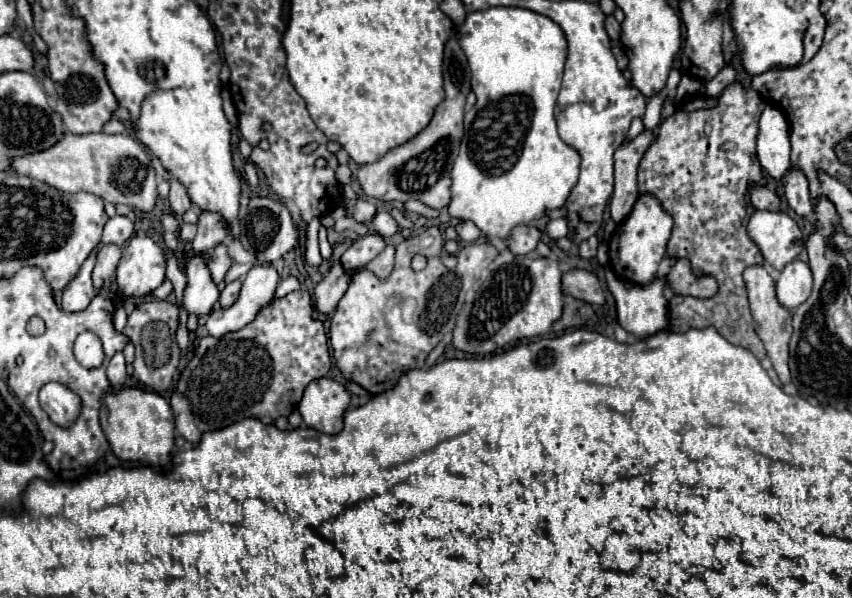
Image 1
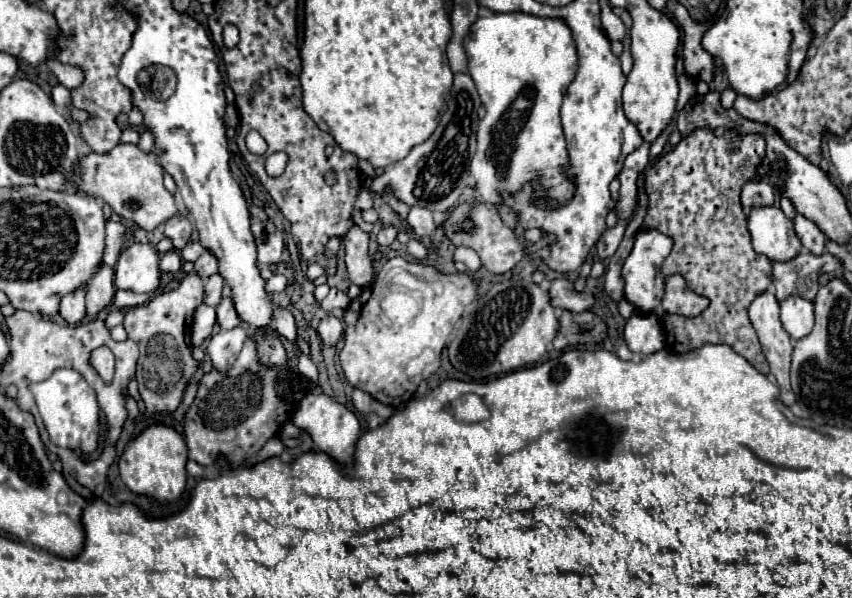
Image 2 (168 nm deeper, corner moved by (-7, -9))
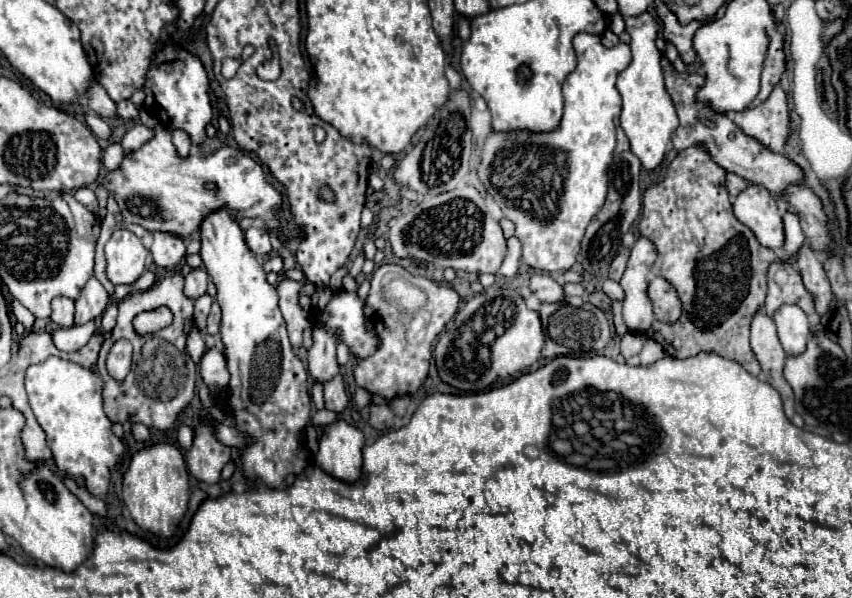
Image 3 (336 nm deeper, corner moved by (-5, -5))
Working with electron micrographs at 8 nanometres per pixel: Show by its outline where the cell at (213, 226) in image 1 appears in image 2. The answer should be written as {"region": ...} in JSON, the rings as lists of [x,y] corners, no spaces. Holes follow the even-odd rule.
{"region":[[[205,249],[205,253],[195,261],[195,271],[201,279],[217,273],[217,257],[209,249]]]}

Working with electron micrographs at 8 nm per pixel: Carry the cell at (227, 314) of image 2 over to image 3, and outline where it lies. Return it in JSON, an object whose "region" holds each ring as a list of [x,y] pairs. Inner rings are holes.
{"region":[[[213,301],[211,313],[207,317],[207,333],[209,335],[219,335],[219,323],[221,323],[221,309],[217,307],[217,303]]]}

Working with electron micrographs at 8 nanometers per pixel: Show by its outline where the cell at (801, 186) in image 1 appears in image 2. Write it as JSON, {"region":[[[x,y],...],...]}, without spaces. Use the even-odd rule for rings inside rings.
{"region":[[[797,215],[795,217],[795,231],[797,231],[797,235],[799,235],[799,239],[801,239],[801,243],[813,253],[813,255],[821,255],[823,251],[825,251],[825,235],[823,235],[823,231],[811,221],[811,219],[807,219],[805,215]]]}

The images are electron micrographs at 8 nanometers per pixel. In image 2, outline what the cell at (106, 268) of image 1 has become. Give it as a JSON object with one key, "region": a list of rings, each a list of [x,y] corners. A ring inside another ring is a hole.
{"region":[[[101,265],[101,269],[95,273],[95,277],[89,281],[87,291],[87,317],[93,319],[97,313],[107,309],[115,297],[115,269],[111,265]]]}

